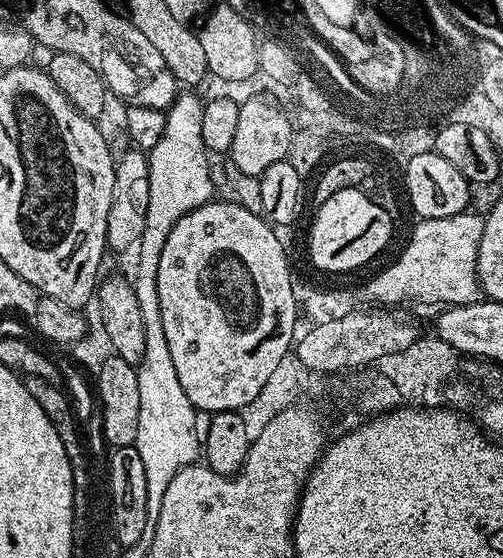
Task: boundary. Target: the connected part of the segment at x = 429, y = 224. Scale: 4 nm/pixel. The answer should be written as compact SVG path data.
M465 212L445 218L425 218L415 224L412 239L405 244L404 251L369 280L367 301L385 302L383 305L388 308L395 307L395 302L440 302L444 306L461 306L481 301L476 265L484 218L475 212Z

